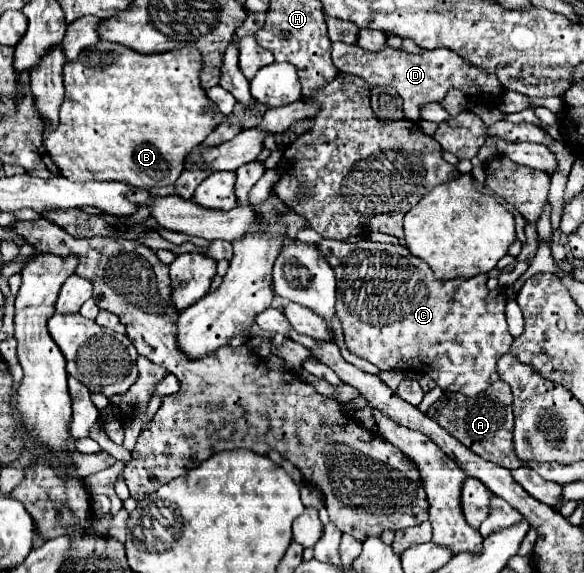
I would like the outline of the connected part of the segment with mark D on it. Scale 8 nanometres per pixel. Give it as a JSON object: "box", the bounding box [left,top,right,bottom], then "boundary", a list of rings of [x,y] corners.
{"box":[332,41,504,121],"boundary":[[[342,41],[332,43],[332,61],[340,73],[350,73],[364,79],[368,89],[374,87],[394,87],[404,101],[404,117],[410,121],[420,119],[420,109],[426,103],[442,101],[450,89],[460,89],[466,97],[480,99],[500,99],[504,87],[488,69],[480,69],[466,59],[462,59],[452,49],[426,49],[418,55],[404,49],[394,49],[386,45],[382,51],[366,51],[360,45],[344,45]]]}

